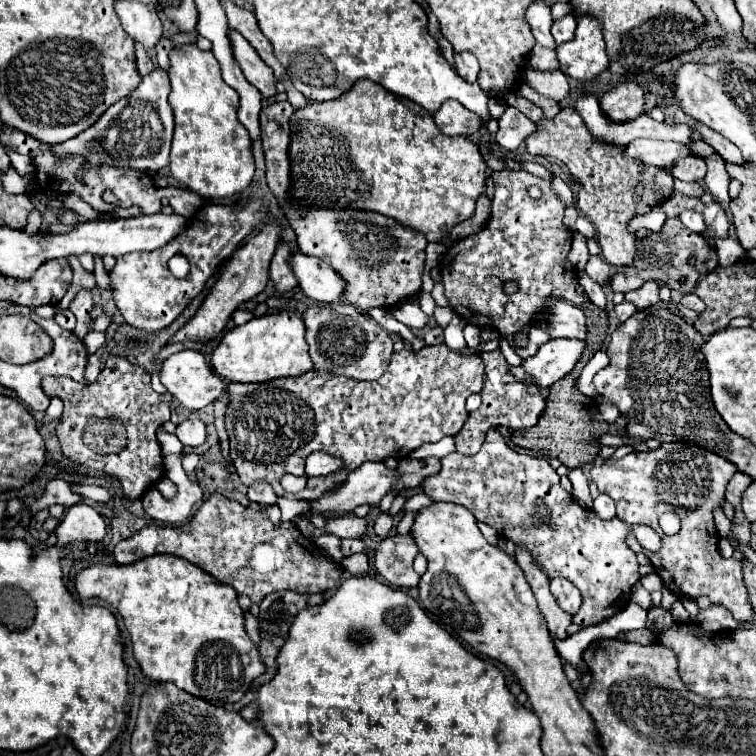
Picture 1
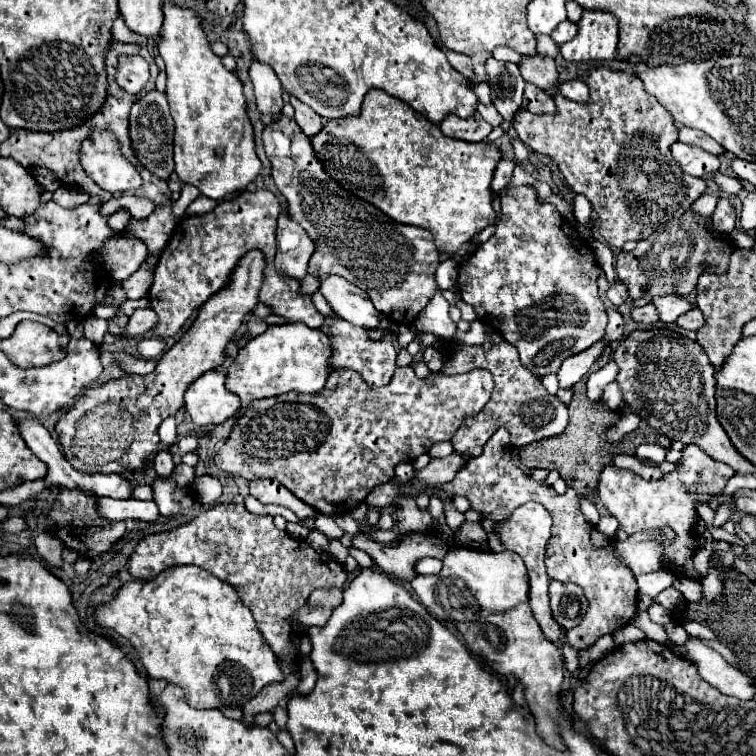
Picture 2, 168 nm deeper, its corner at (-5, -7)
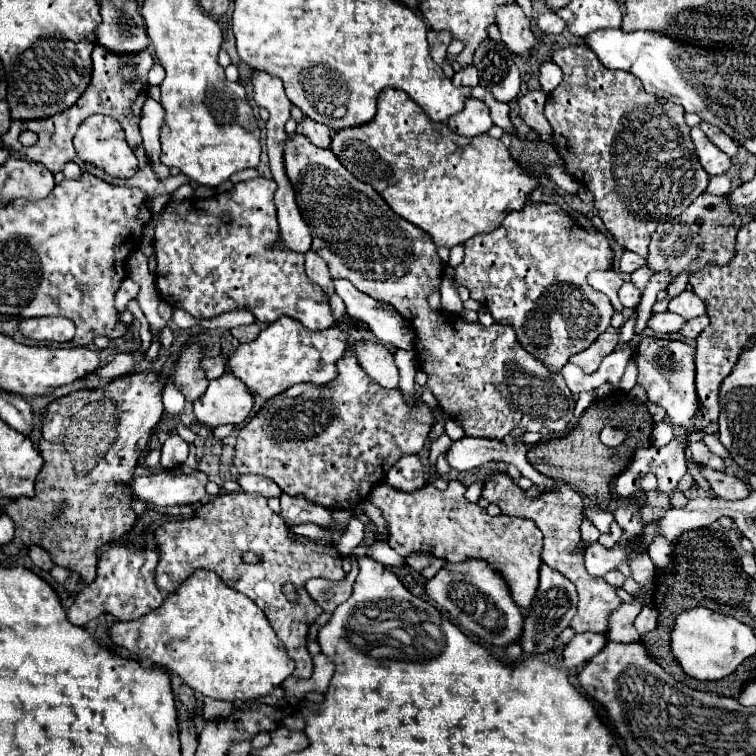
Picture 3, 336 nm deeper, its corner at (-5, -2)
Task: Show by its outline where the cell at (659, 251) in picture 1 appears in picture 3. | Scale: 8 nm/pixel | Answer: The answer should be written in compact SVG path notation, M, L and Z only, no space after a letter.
M703 193L679 217L657 223L657 229L651 235L647 267L653 273L667 271L671 275L671 281L683 271L693 275L695 271L707 265L723 267L731 263L731 259L735 259L735 243L739 227L741 227L741 217L737 209L729 205L727 197L715 197Z

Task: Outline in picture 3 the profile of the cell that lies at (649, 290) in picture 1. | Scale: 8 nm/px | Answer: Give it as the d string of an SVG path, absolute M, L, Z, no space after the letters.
M685 289L677 297L669 299L669 309L673 313L679 313L683 319L693 319L705 313L705 303L691 289Z

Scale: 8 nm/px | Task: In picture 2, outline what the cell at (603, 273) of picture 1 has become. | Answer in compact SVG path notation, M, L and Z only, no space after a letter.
M615 282L615 284L607 290L607 298L609 298L613 304L617 304L617 306L625 304L625 302L629 300L629 296L627 296L627 286L625 286L623 282Z

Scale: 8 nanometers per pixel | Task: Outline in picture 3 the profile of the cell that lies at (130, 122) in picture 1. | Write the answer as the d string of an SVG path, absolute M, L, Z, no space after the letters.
M147 97L143 109L141 109L141 137L143 137L143 147L151 163L161 163L161 141L159 133L165 121L165 109L159 101Z

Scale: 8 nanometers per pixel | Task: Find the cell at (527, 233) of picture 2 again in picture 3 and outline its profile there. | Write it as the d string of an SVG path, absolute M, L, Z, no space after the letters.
M527 199L525 207L511 211L499 229L465 241L465 257L455 267L455 277L459 285L469 289L471 299L479 301L497 323L505 321L515 329L517 341L525 351L539 359L549 371L559 373L573 353L587 349L611 323L613 307L609 297L587 283L591 271L609 267L611 255L603 233L597 235L581 229L573 217L555 203L533 203Z

